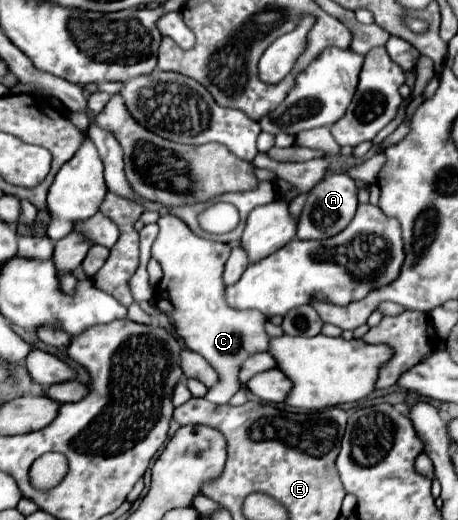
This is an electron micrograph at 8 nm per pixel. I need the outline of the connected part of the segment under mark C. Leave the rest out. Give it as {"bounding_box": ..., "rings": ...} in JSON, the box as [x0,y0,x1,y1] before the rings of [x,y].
{"bounding_box":[152,214,268,404],"rings":[[[162,214],[158,226],[160,232],[152,244],[152,258],[160,262],[164,278],[156,286],[156,306],[172,316],[176,334],[184,340],[186,348],[202,354],[220,374],[218,384],[208,390],[206,398],[214,404],[226,404],[240,388],[240,362],[252,354],[268,350],[268,334],[264,332],[266,316],[258,310],[236,310],[226,306],[228,302],[222,286],[224,264],[230,256],[230,248],[226,244],[198,238],[172,214]]]}

